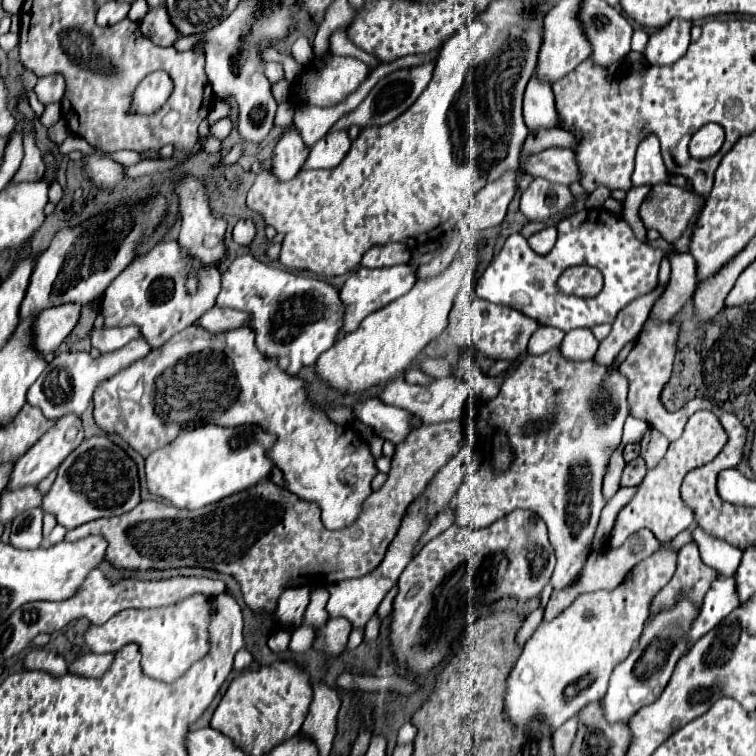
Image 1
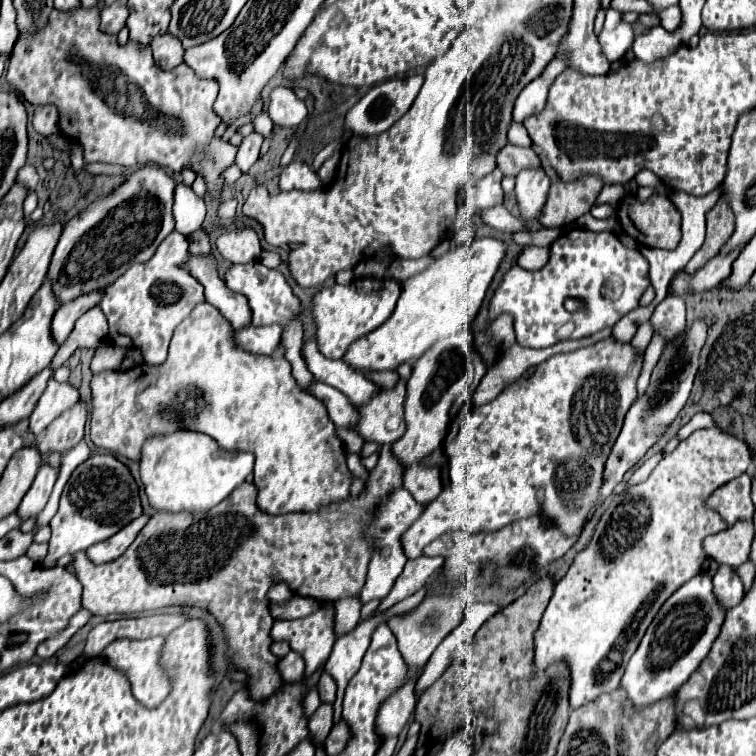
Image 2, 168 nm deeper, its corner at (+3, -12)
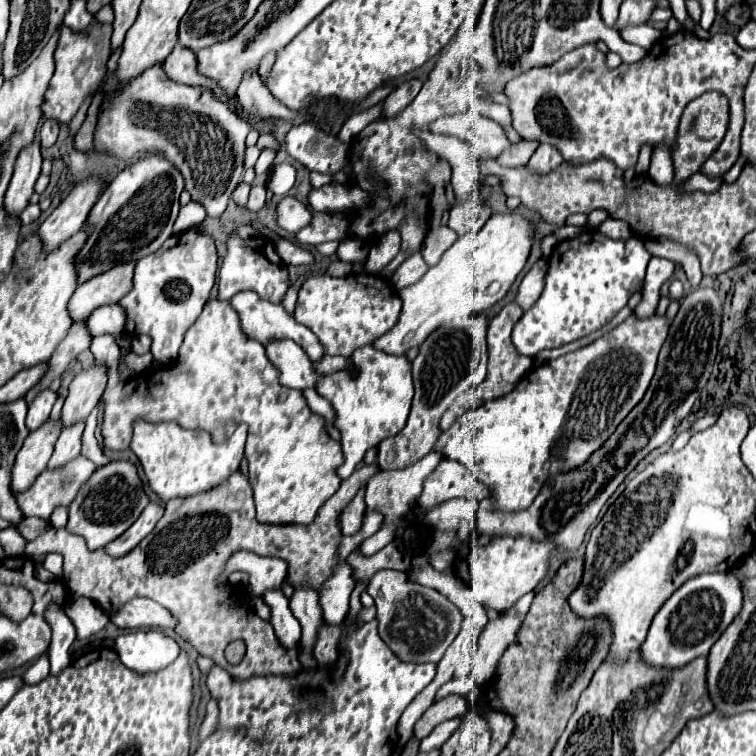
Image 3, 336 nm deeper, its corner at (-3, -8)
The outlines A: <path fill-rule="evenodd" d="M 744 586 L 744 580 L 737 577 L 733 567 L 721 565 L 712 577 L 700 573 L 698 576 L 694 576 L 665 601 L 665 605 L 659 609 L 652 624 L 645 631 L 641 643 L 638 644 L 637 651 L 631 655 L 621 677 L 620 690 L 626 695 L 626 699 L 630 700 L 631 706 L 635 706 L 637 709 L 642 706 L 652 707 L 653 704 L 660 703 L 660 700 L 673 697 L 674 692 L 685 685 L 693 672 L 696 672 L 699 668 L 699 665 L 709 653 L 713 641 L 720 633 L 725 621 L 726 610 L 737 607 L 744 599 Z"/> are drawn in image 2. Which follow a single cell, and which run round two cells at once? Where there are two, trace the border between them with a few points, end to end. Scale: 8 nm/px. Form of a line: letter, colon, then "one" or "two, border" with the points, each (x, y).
A: two, border (712, 577), (711, 591), (713, 597), (725, 610)

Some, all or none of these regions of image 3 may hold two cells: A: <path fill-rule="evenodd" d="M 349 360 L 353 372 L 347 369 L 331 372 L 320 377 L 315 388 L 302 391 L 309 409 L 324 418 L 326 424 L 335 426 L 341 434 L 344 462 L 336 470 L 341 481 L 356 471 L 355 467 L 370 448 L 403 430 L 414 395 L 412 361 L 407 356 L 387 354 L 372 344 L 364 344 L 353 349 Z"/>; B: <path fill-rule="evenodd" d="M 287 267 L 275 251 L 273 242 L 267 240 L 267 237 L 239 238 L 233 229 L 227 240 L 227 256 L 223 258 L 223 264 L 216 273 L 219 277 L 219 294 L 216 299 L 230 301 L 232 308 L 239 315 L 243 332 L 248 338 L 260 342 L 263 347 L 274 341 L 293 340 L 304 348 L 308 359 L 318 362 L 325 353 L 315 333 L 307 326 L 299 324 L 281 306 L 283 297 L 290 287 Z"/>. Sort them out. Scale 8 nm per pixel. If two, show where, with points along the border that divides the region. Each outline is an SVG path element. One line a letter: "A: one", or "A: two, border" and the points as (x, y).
A: two, border (315, 388), (330, 403), (334, 411), (334, 425)
B: two, border (229, 300), (240, 291), (251, 290), (263, 299), (280, 303)

